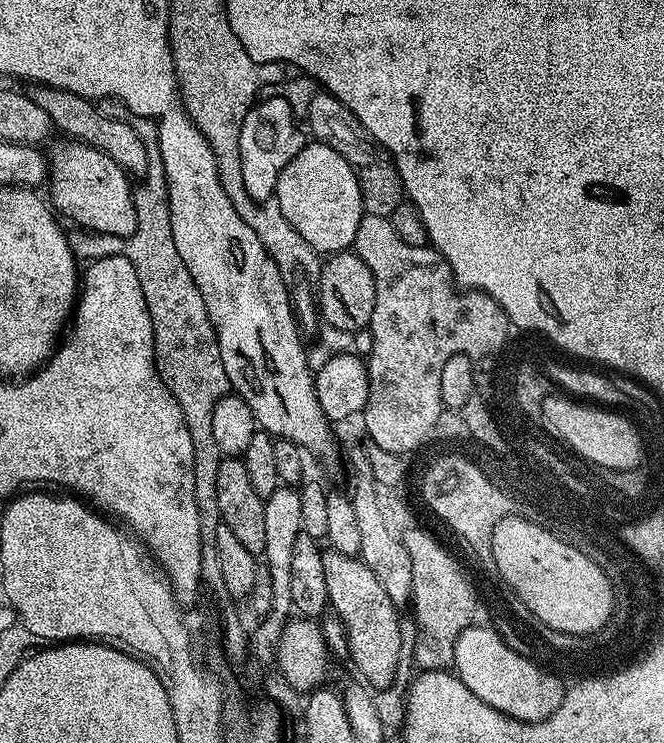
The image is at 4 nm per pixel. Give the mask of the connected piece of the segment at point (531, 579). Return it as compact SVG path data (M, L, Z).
M510 524L498 532L498 570L502 578L536 615L541 625L546 629L553 628L556 634L563 634L569 638L586 638L591 634L599 633L613 617L614 595L613 581L609 573L603 572L594 560L588 564L588 559L580 556L580 552L572 552L572 548L564 548L564 544L556 544L548 532L540 532L540 528L532 528L532 524Z

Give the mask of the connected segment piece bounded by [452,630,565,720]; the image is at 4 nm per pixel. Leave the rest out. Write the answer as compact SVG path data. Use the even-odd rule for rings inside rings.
M479 630L476 634L461 635L454 646L452 657L455 675L467 686L486 706L498 710L516 720L544 720L558 706L564 697L565 685L558 686L548 681L548 674L544 676L536 668L525 666L523 660L512 652L507 652L490 634Z

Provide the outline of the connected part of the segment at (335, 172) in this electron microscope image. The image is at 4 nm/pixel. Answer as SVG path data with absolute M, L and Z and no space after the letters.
M319 142L305 143L304 148L298 150L298 154L290 158L290 162L286 162L282 174L278 174L276 179L274 202L282 210L286 222L290 222L290 226L294 226L298 234L302 234L304 241L316 254L349 251L358 234L358 222L362 222L366 215L362 206L362 190L358 186L357 169L350 162L346 162L346 158L338 154L338 150L330 150L330 146Z

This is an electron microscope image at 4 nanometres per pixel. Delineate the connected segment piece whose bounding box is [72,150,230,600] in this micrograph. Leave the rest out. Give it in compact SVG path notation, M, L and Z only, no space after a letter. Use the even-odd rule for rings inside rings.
M149 151L148 171L135 185L132 197L138 214L134 234L126 237L102 236L87 230L76 230L72 236L72 252L76 256L88 256L87 258L125 256L138 274L140 289L150 310L150 322L154 326L156 372L170 390L170 394L174 394L190 430L190 438L194 442L194 498L198 506L202 534L200 579L213 600L224 596L226 586L222 582L222 562L218 562L216 545L216 528L221 523L220 511L216 505L218 453L214 430L210 430L210 418L214 414L216 403L223 396L229 395L230 385L226 378L226 366L222 366L216 331L210 322L210 314L206 314L206 302L202 302L198 286L194 286L194 278L190 270L186 270L182 258L178 258L178 250L174 246L168 213L168 191L159 151Z

